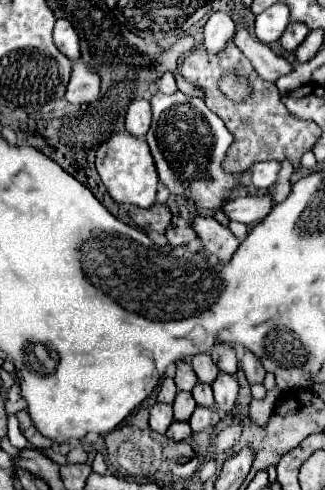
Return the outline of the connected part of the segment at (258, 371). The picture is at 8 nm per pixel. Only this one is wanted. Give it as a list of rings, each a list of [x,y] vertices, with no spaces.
[[[245,353],[243,357],[243,371],[247,375],[247,381],[253,385],[253,383],[263,383],[265,379],[265,369],[261,367],[261,363],[257,361],[257,357],[253,353]]]

